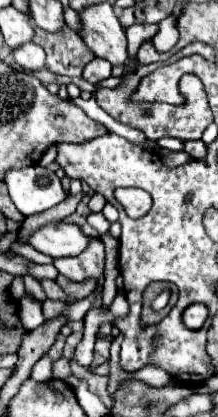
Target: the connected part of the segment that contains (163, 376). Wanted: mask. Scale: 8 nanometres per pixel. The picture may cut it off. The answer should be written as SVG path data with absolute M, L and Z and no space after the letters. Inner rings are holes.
M146 366L140 372L134 372L132 378L138 378L138 380L146 382L152 388L162 388L164 384L170 382L170 374L164 372L162 368L158 368L158 366Z

